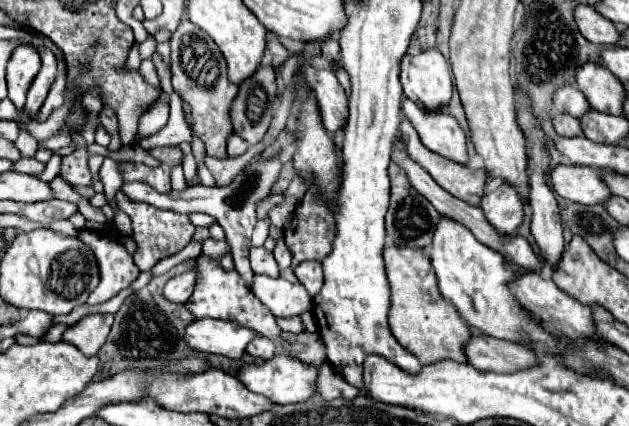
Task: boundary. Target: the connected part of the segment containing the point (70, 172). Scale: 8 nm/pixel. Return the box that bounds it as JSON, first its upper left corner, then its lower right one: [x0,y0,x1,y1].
[61,149,93,185]

